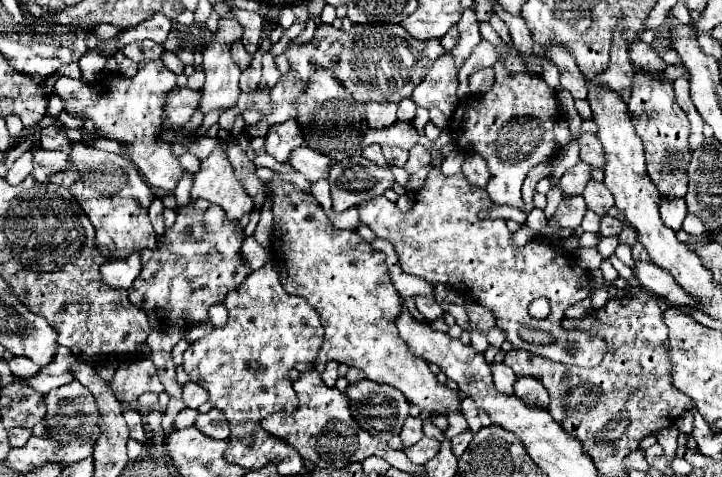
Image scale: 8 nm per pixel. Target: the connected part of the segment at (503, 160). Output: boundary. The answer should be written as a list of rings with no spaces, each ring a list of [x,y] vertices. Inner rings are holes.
[[[498,60],[492,68],[496,74],[494,86],[482,96],[464,102],[460,100],[450,118],[450,134],[462,150],[472,150],[488,162],[488,170],[492,174],[488,182],[488,196],[492,202],[524,210],[520,188],[528,170],[546,162],[558,150],[552,132],[558,118],[556,90],[532,72],[508,74],[502,60]]]

